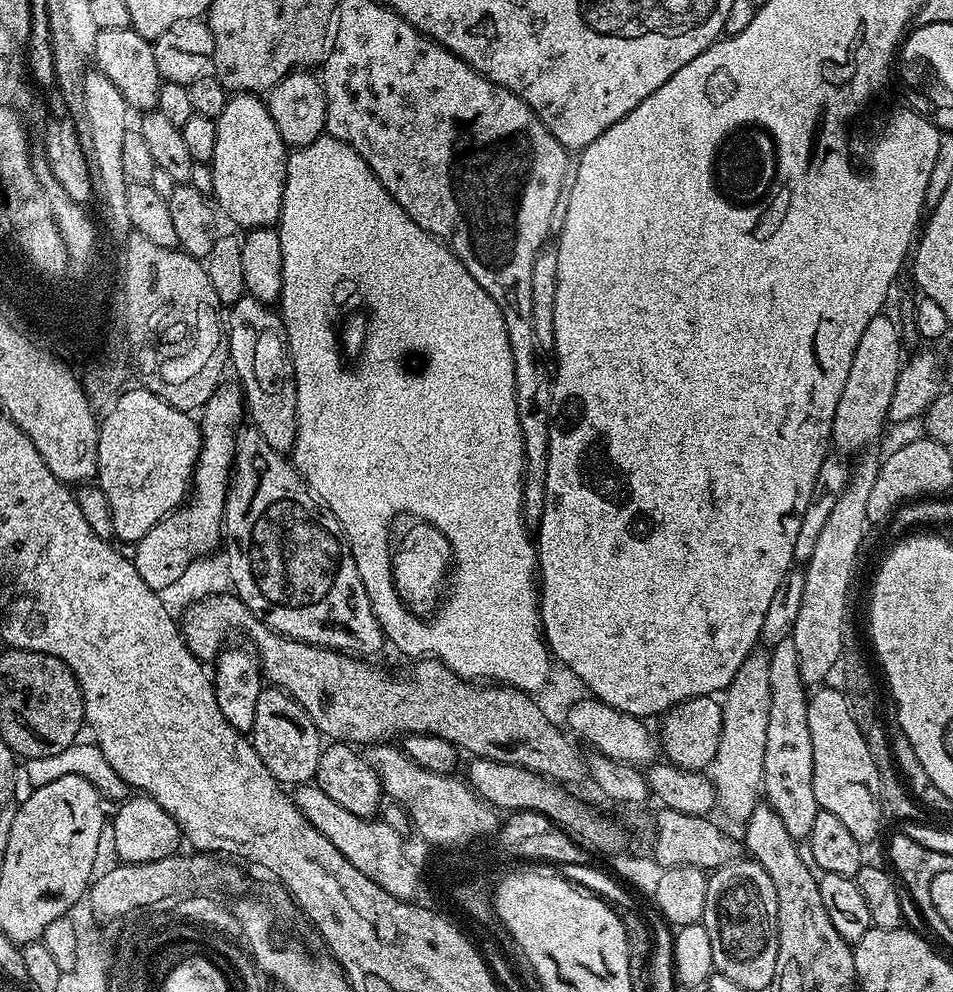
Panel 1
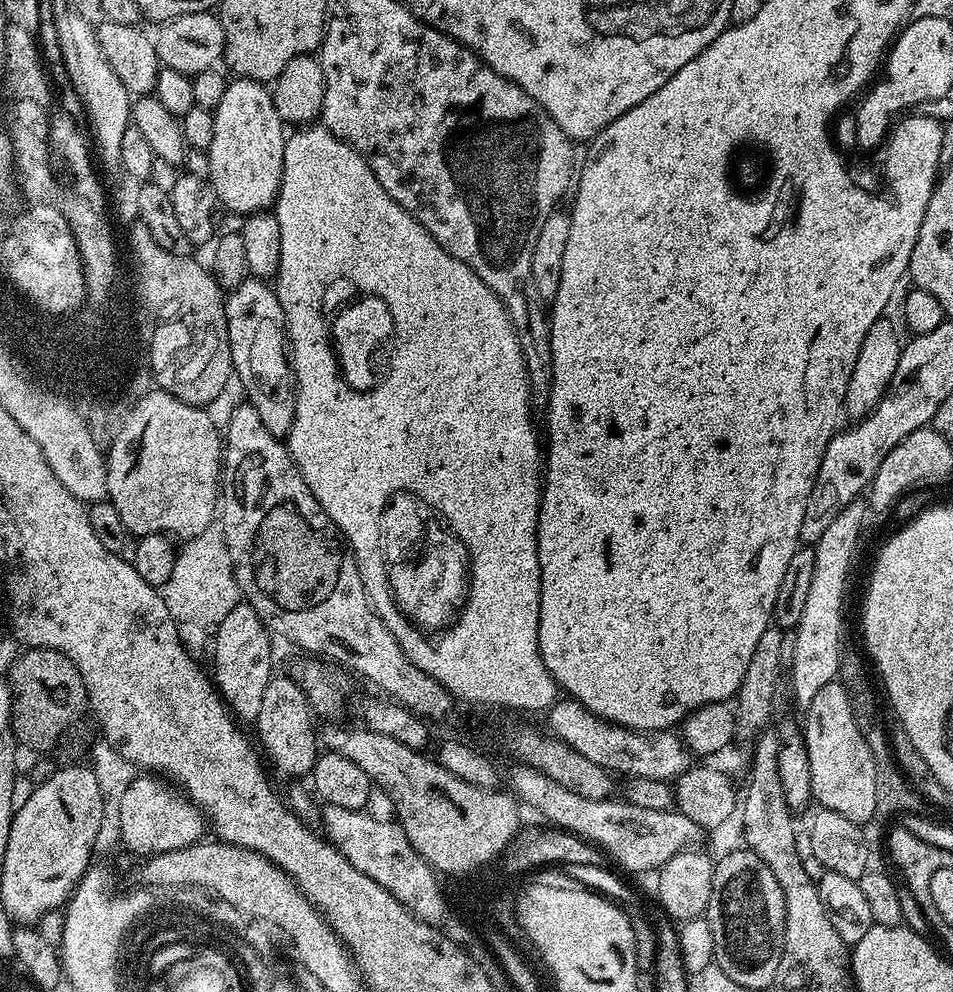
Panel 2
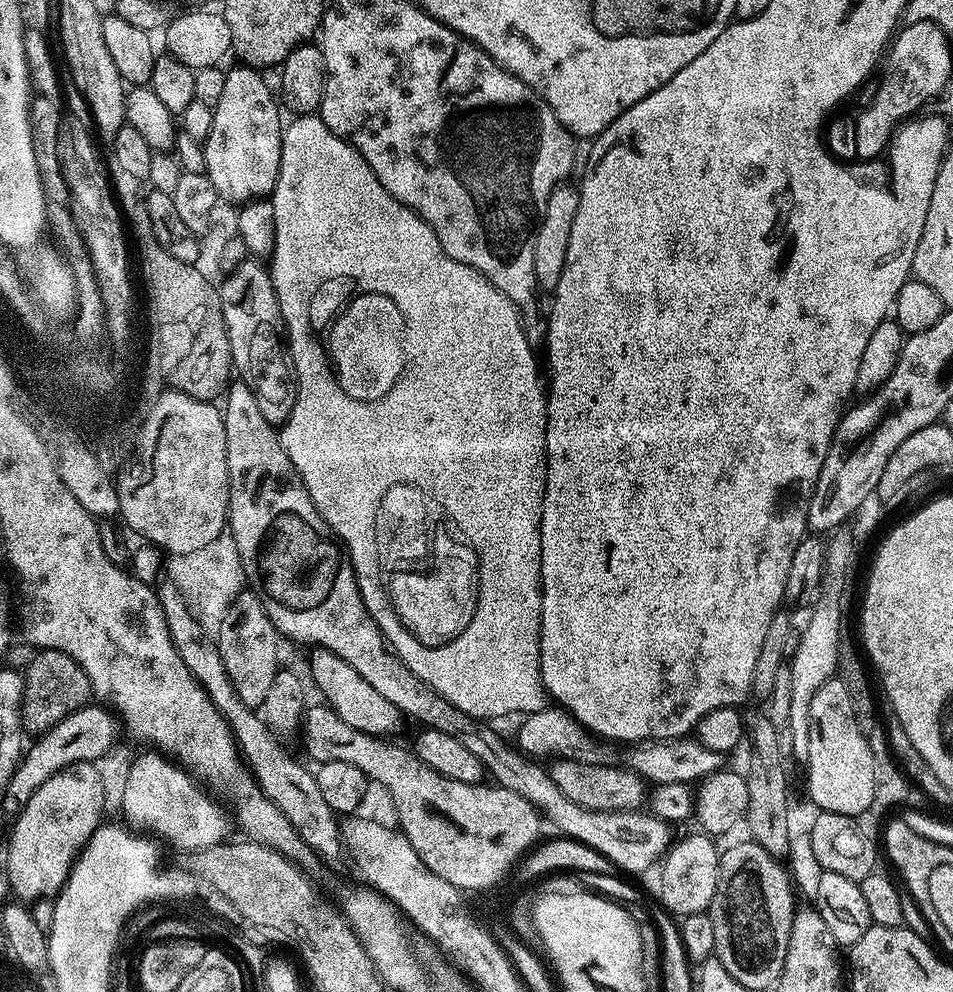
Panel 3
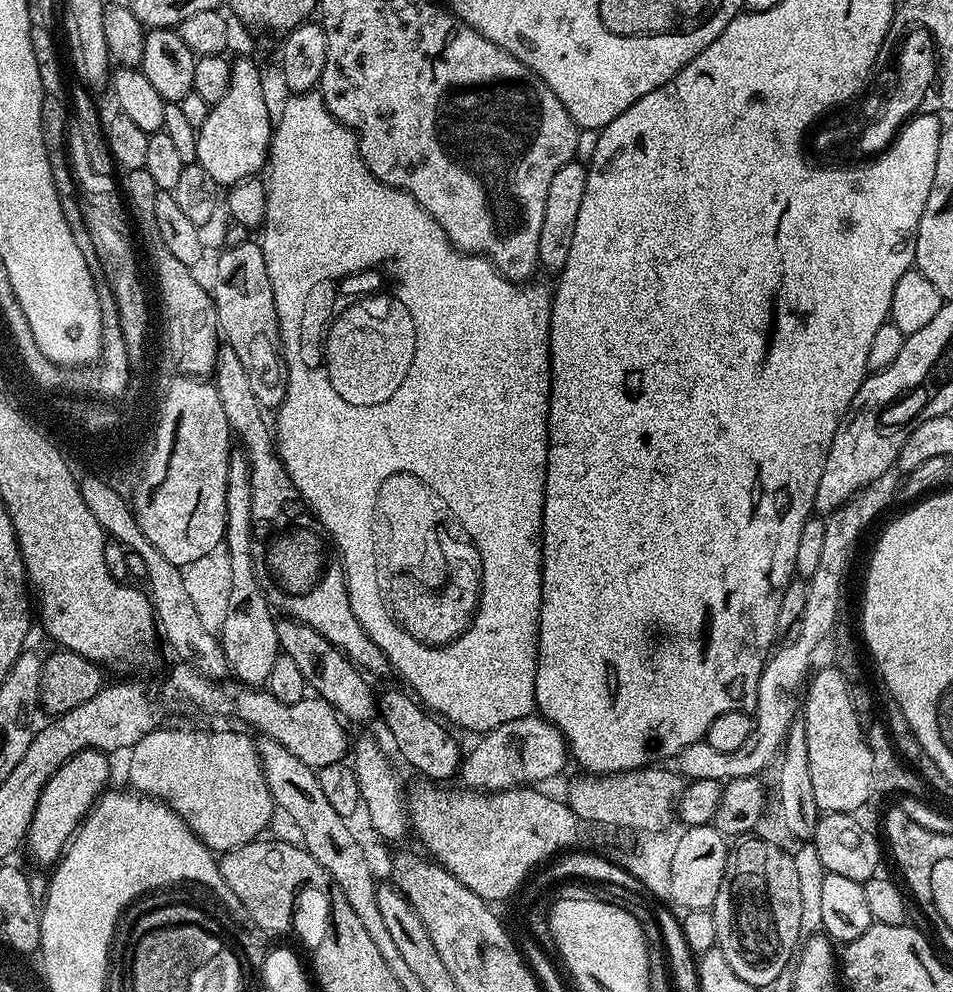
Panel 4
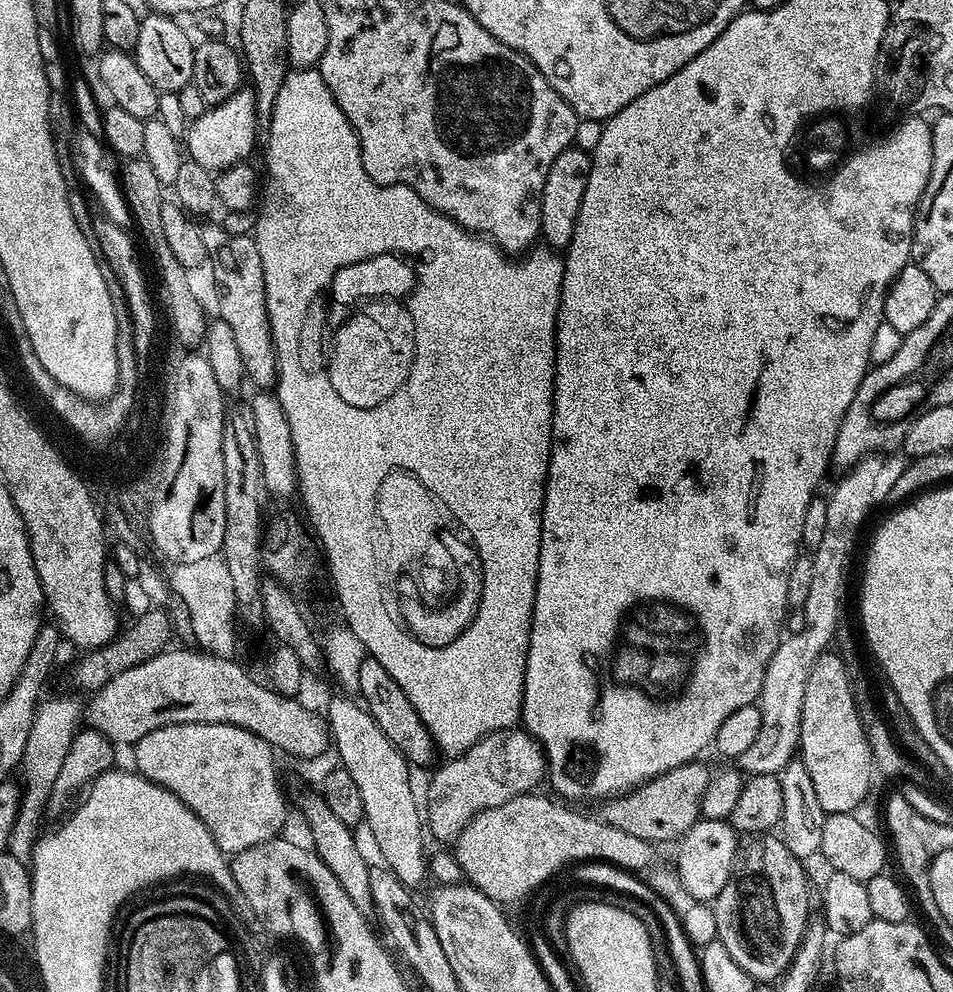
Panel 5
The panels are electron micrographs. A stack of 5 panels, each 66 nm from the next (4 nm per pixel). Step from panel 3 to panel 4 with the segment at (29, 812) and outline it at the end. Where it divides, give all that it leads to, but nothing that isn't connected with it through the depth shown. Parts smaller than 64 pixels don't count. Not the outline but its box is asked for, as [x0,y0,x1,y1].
[26,748,109,866]

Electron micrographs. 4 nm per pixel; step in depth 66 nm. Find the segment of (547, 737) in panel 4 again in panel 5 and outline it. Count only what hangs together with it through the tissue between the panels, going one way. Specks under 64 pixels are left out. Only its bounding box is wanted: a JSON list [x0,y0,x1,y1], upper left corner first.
[426,727,546,845]

